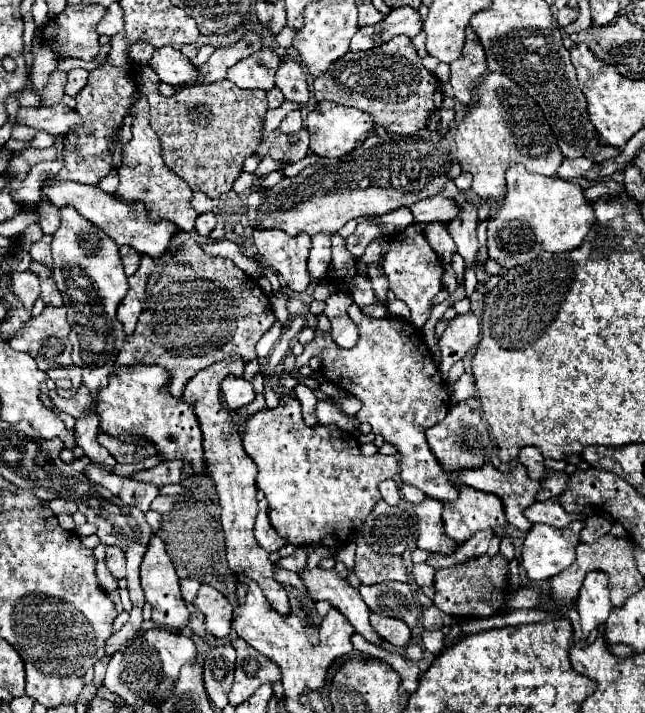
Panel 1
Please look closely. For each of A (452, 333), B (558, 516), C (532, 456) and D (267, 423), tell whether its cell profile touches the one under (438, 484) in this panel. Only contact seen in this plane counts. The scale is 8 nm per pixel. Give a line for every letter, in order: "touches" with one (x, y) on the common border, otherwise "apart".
A: touches (440, 373)
B: touches (524, 514)
C: touches (527, 471)
D: touches (398, 466)

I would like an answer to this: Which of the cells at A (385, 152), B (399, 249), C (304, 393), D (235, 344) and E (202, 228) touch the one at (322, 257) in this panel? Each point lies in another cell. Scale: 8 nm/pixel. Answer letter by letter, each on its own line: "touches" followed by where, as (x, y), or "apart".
A: touches (321, 233)
B: apart
C: apart
D: apart
E: apart

